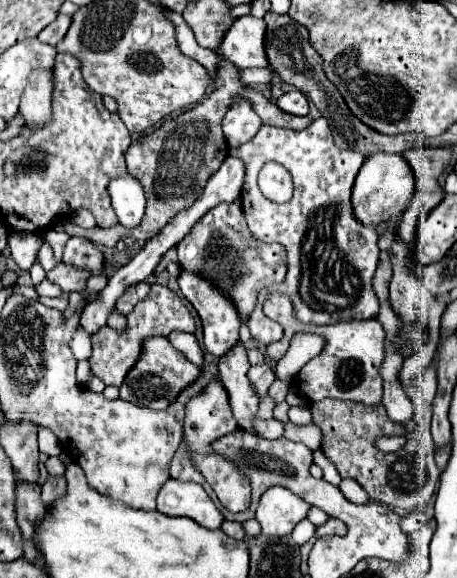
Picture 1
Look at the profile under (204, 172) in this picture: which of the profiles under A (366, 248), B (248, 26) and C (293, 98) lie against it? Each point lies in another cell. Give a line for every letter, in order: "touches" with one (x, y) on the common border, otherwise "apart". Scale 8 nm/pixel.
A: touches (287, 128)
B: touches (229, 60)
C: touches (288, 112)

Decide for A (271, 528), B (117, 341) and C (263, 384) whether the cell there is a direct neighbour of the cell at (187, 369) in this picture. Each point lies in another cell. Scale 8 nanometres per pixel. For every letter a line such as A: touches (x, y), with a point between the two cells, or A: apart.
A: apart
B: touches (140, 354)
C: apart

